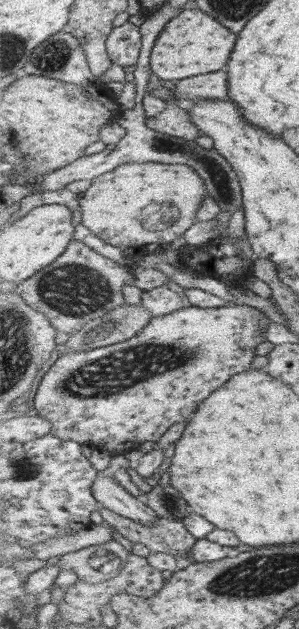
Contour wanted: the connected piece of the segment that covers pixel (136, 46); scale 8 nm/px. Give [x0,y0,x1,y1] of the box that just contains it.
[108,21,143,66]

